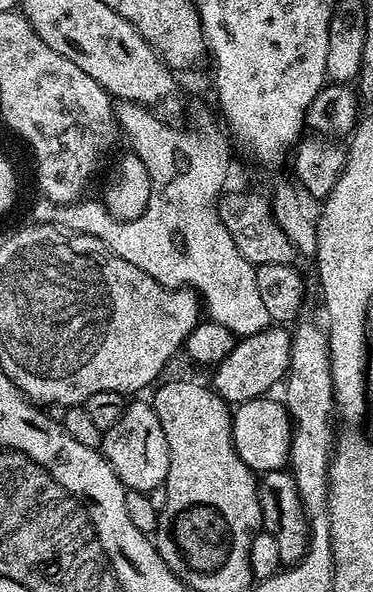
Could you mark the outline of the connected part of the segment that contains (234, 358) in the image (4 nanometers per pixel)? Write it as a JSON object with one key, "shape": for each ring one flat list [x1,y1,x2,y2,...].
{"shape":[[286,327,261,329,256,335,241,338,232,351,218,365,213,366,212,388,231,406,267,396,274,384,281,382,290,371,292,359,292,333]]}

